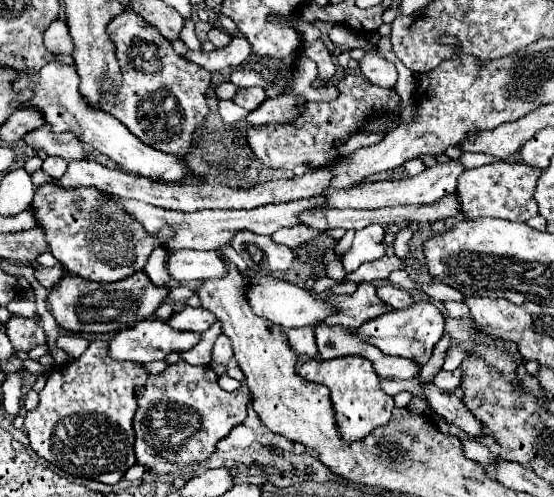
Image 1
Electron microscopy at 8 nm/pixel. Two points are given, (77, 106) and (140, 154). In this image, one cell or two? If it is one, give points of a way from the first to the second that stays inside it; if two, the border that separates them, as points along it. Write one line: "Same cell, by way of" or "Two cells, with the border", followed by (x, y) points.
Same cell, by way of (106, 132)

